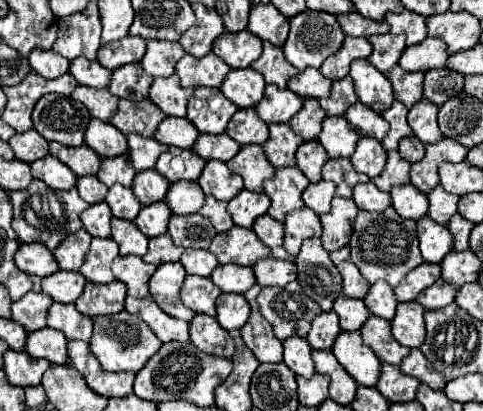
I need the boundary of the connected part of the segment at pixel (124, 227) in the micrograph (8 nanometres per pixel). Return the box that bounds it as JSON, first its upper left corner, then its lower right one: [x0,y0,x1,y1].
[112,219,148,257]

